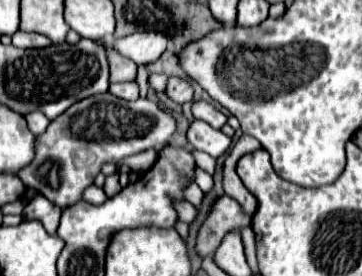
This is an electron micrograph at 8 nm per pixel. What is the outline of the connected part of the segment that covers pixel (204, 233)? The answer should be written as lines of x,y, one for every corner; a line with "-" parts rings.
222,196
214,204
204,226
200,228
196,244
198,254
214,256
214,250
220,246
220,240
224,240
224,236
230,232
240,232
240,228
244,226
252,226
252,216
244,214
242,206
234,198

